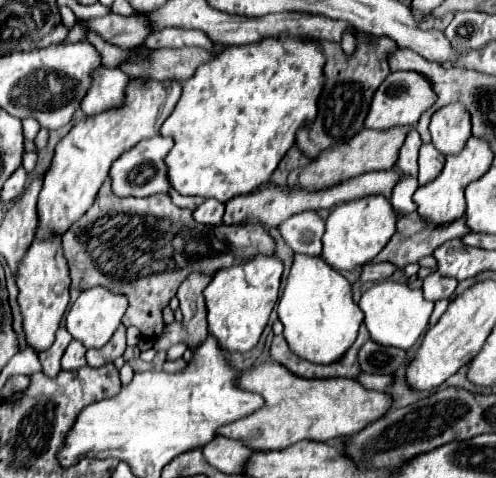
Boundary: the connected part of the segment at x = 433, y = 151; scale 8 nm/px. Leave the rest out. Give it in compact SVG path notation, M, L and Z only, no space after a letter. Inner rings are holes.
M423 144L419 152L419 184L427 184L435 180L445 166L445 156L433 146L433 144Z

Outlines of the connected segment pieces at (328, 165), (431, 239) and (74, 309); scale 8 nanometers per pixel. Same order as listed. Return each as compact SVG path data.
M391 128L391 130L363 130L359 132L357 136L353 136L353 140L349 140L347 144L339 144L337 148L331 148L331 150L325 150L321 152L321 156L311 162L309 166L305 168L295 168L291 174L289 174L289 188L301 188L301 190L307 190L307 192L313 192L313 190L327 190L331 186L337 186L345 180L351 180L355 176L361 176L365 172L371 172L371 170L391 170L395 166L395 160L397 160L397 152L405 140L405 134L409 132L411 128Z
M415 212L405 214L397 222L397 232L389 240L389 244L375 256L371 264L377 262L393 262L397 268L405 268L411 262L419 262L423 256L435 252L447 240L461 238L469 232L465 220L451 222L447 226L429 226Z
M91 288L91 290L85 290L79 294L79 298L73 302L73 306L69 308L67 312L67 318L65 318L65 326L69 330L69 334L83 342L85 348L101 348L111 336L113 332L117 330L117 326L121 326L121 318L127 310L127 298L121 296L121 294L115 294L115 292L109 292L107 288Z

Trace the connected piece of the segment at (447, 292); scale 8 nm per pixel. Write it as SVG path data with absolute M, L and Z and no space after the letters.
M431 272L425 280L423 280L423 296L431 302L449 298L457 288L457 280L441 276L439 272Z

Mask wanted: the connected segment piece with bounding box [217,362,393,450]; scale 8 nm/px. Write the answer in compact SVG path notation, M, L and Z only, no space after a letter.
M265 362L253 370L243 372L239 382L245 390L259 392L265 398L265 408L259 408L253 414L219 428L217 434L239 438L255 450L283 450L301 440L327 442L333 438L355 436L367 428L367 424L373 424L385 416L393 406L391 394L367 390L355 378L309 380L295 376L285 366L275 362Z

